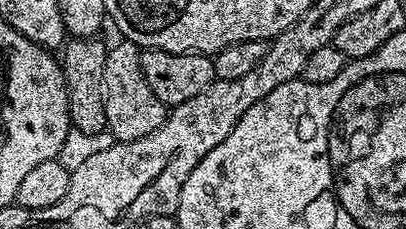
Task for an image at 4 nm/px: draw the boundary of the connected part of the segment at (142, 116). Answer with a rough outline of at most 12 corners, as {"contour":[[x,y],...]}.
{"contour":[[137,44],[105,53],[105,126],[118,143],[155,133],[167,108]]}

